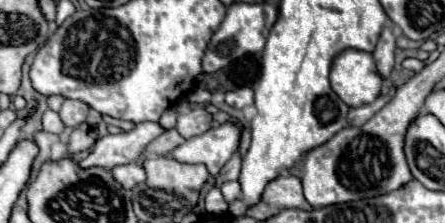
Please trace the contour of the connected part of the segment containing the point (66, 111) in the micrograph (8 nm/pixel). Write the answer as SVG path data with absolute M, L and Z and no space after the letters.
M65 99L59 115L63 119L63 123L67 127L77 127L87 119L89 113L89 105L85 105L83 101L73 101L73 99Z

